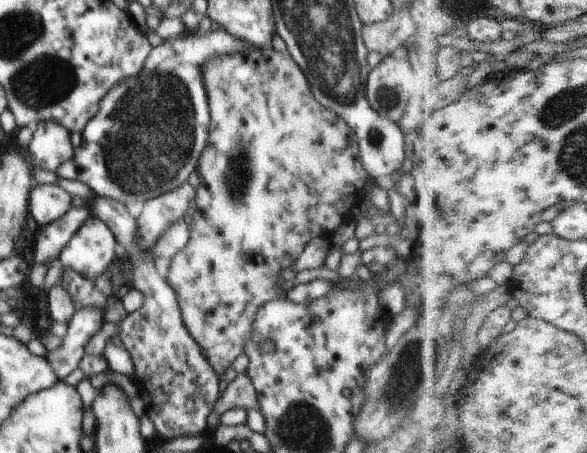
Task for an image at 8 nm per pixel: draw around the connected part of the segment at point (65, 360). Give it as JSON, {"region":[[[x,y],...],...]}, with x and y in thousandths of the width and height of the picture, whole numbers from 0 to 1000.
{"region":[[[157,675],[131,684],[114,715],[114,737],[106,751],[106,764],[78,777],[75,790],[82,795],[89,821],[95,823],[99,841],[107,841],[135,812],[133,804],[145,781],[143,773],[153,746],[172,728],[175,713],[181,711],[177,689],[179,684]]]}

